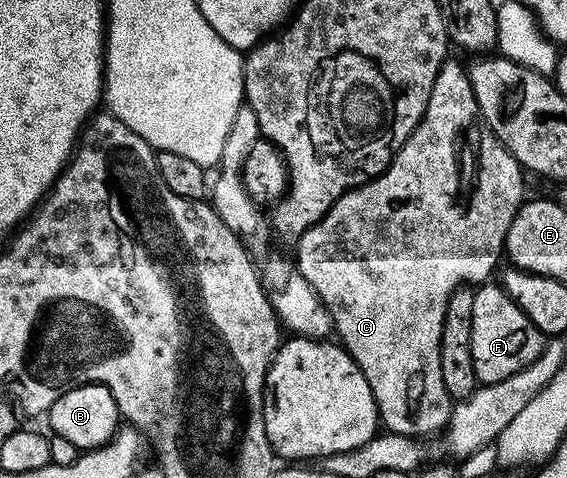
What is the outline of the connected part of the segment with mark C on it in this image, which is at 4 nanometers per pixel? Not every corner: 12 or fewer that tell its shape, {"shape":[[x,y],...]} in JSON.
{"shape":[[446,60],[390,166],[296,268],[381,424],[450,422],[448,299],[489,282],[524,170]]}

